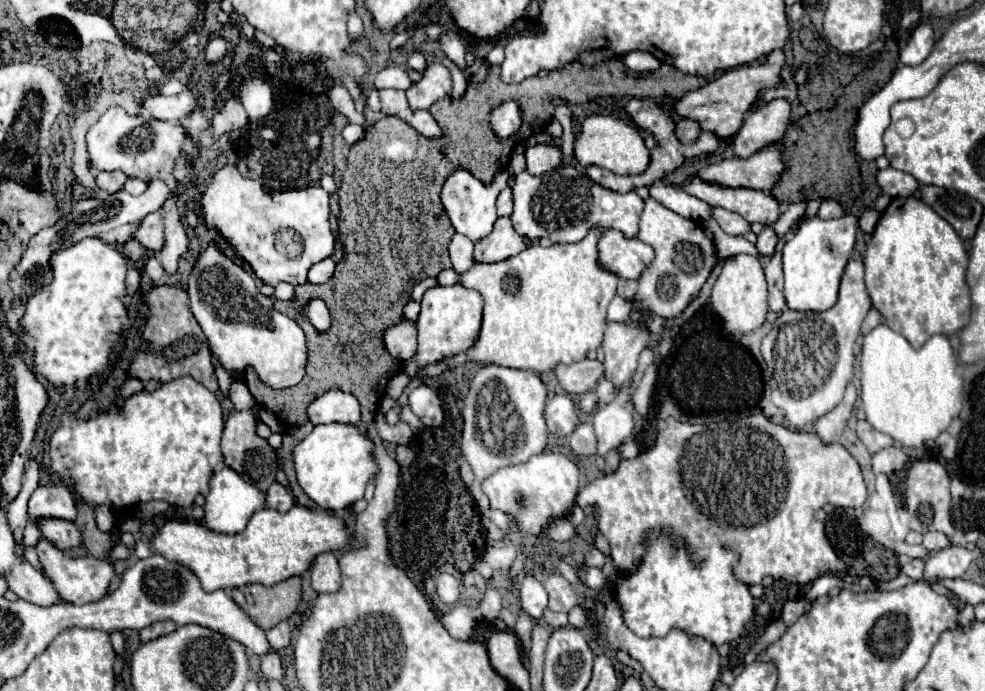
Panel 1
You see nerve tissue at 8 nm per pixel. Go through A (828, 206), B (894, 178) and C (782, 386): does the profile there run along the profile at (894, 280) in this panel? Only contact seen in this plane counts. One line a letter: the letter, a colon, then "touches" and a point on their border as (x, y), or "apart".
A: apart
B: touches (902, 196)
C: touches (864, 282)

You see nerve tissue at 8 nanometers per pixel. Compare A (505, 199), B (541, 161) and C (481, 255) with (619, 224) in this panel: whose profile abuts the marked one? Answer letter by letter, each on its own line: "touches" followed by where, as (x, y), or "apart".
A: touches (511, 198)
B: touches (543, 173)
C: touches (515, 230)

